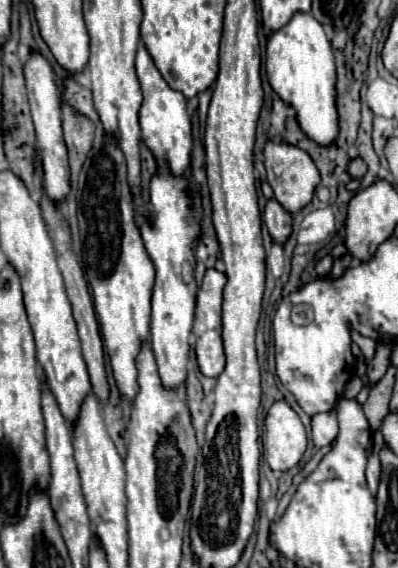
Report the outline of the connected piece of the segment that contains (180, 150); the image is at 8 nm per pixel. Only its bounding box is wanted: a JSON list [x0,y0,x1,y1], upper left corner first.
[135,43,193,175]

